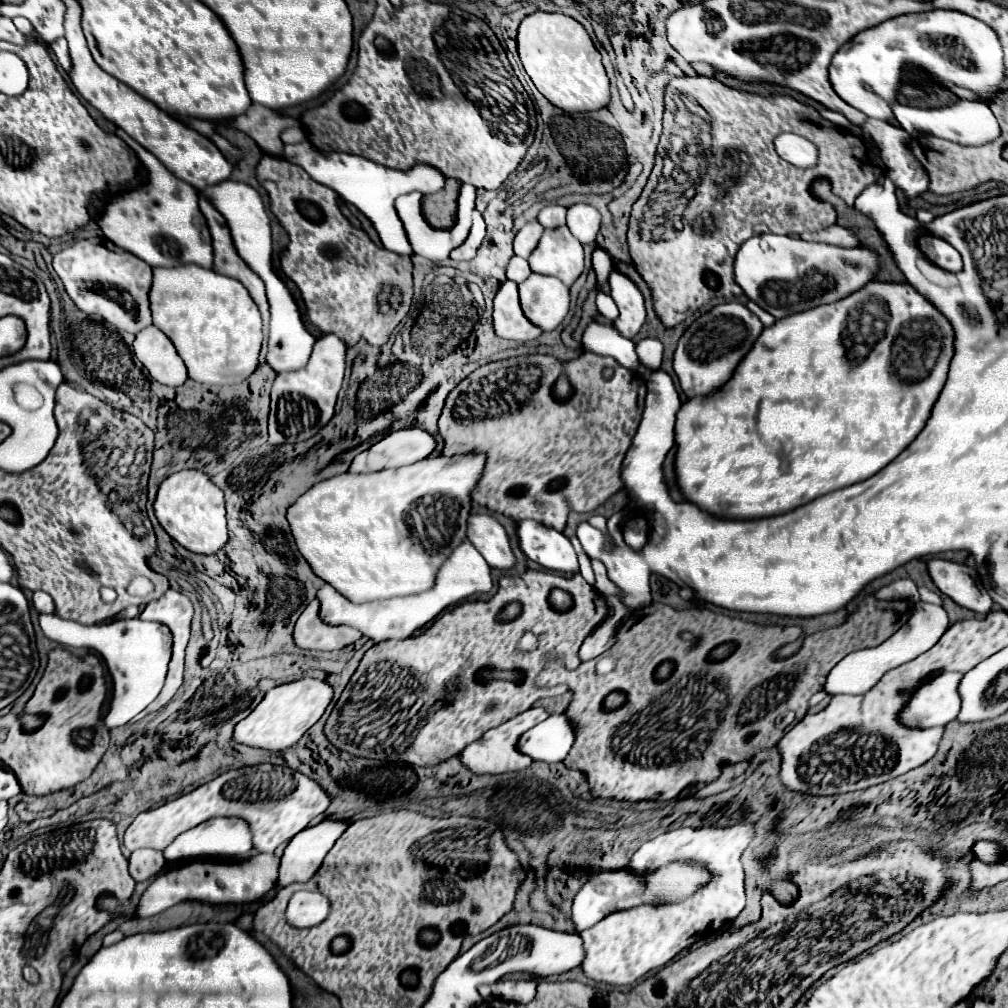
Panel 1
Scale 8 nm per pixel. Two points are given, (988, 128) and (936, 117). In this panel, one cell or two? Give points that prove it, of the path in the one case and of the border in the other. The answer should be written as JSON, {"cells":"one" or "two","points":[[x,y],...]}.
{"cells":"one","points":[[962,121]]}

